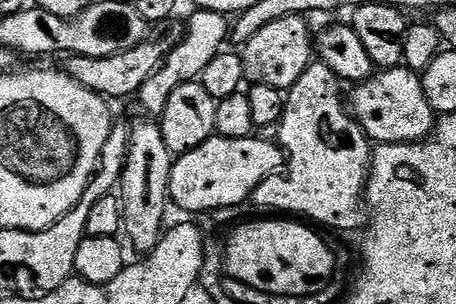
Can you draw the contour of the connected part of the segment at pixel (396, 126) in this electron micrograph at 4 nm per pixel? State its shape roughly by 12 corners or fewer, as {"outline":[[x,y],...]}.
{"outline":[[407,67],[373,72],[350,93],[369,142],[409,145],[438,117]]}

